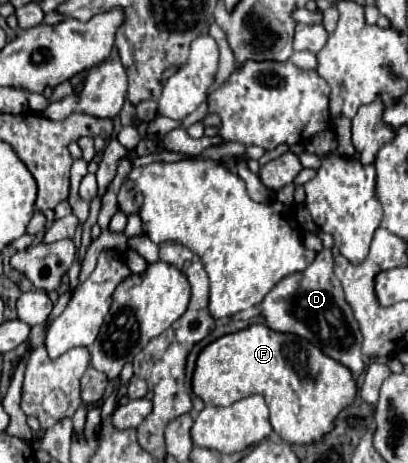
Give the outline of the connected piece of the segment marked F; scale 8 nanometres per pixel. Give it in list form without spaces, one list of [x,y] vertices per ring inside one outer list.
[[[250,325],[244,331],[224,335],[210,343],[196,361],[192,389],[206,405],[224,407],[248,395],[260,393],[270,407],[270,423],[274,433],[294,445],[312,445],[322,441],[324,435],[328,435],[334,429],[334,421],[340,415],[340,411],[350,407],[356,399],[356,379],[348,367],[324,355],[310,341],[290,333],[276,333],[266,325]]]

